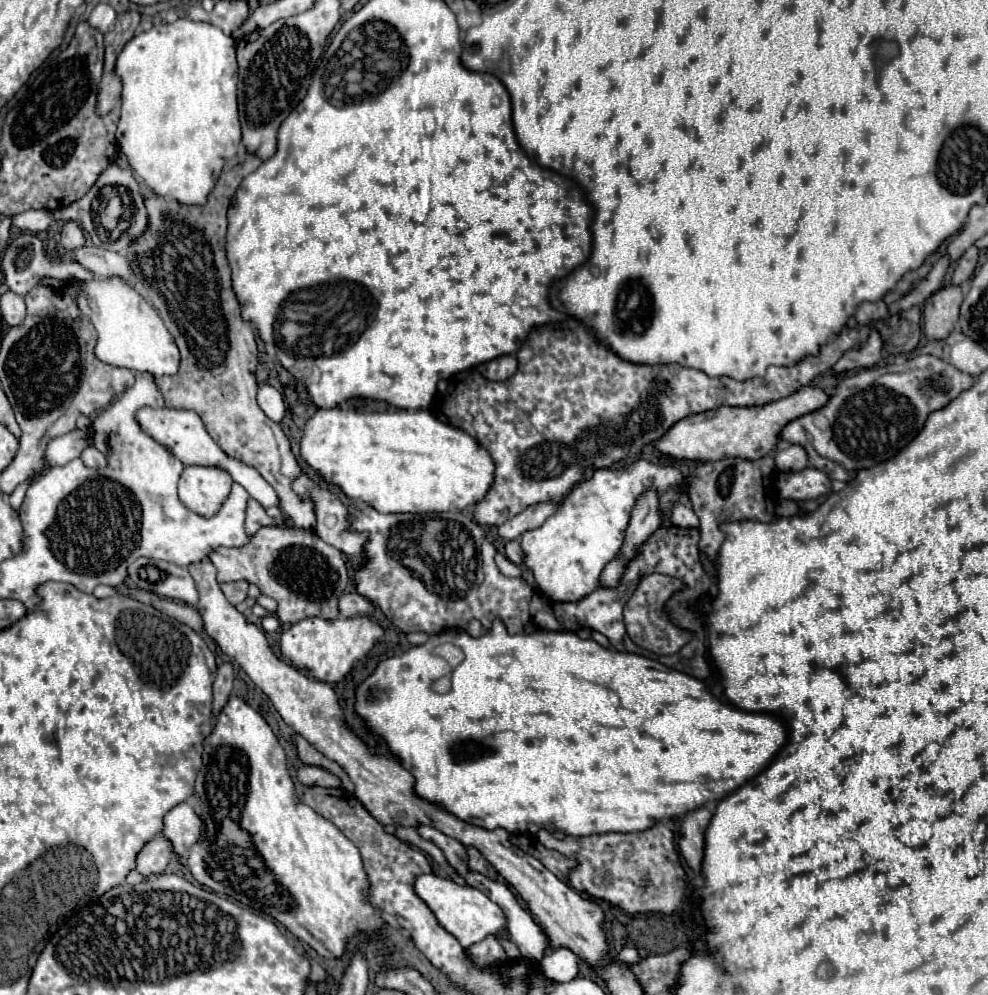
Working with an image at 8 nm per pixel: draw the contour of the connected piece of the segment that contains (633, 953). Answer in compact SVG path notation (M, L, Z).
M624 948L624 950L618 954L618 960L624 962L624 964L628 964L628 966L632 966L632 964L638 964L642 958L640 958L640 954L638 954L636 948Z

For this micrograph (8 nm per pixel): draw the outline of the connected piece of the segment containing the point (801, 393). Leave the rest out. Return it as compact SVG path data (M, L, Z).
M806 386L806 388L800 388L798 392L782 398L782 400L776 400L774 404L766 404L762 408L716 408L716 410L708 410L708 412L700 412L700 414L692 414L692 416L686 416L682 420L678 420L676 424L672 424L666 434L654 442L656 450L666 454L666 456L672 456L676 460L700 460L700 462L706 462L706 460L722 460L722 456L726 458L744 458L744 460L758 460L762 456L766 456L770 450L776 448L776 444L780 442L780 432L782 428L796 420L798 416L804 416L808 412L814 412L814 408L822 408L822 404L826 404L828 396L820 390L820 388L812 388L812 386Z

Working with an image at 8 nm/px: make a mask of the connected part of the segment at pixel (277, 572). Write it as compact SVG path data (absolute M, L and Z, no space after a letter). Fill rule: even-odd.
M266 526L256 532L256 536L242 548L216 548L210 556L210 562L216 568L216 580L222 582L236 582L246 580L254 582L262 594L274 598L278 602L278 620L282 624L294 624L310 616L318 618L338 618L338 600L348 586L348 566L338 552L338 548L326 544L314 530L298 530L298 528L280 528L280 526Z

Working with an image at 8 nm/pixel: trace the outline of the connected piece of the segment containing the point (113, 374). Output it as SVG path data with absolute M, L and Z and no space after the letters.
M90 356L90 360L86 360L86 372L84 372L84 380L82 380L82 388L78 390L78 394L74 396L70 408L64 412L62 418L58 418L46 432L46 436L42 438L42 452L46 452L46 444L62 434L68 434L72 430L76 430L76 420L80 414L86 416L94 416L96 412L100 412L102 408L106 408L116 396L120 396L126 388L130 388L130 384L134 384L134 374L128 368L116 368L110 364L102 364L98 360L94 360L94 356Z

